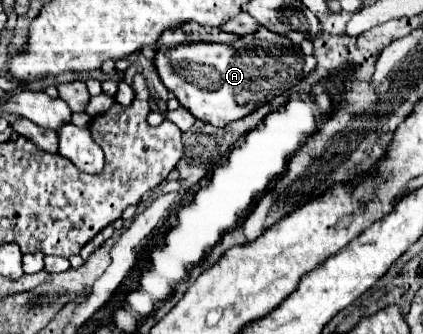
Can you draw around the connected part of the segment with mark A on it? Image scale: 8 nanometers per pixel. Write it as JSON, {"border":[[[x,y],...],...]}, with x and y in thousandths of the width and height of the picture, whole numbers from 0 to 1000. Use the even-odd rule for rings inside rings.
{"border":[[[610,87],[610,99],[572,105],[548,135],[520,129],[449,129],[364,159],[364,201],[378,243],[416,284],[463,356],[530,380],[544,362],[572,356],[615,314],[643,302],[657,278],[695,260],[747,195],[742,165],[719,165],[704,135],[662,99]]]}

